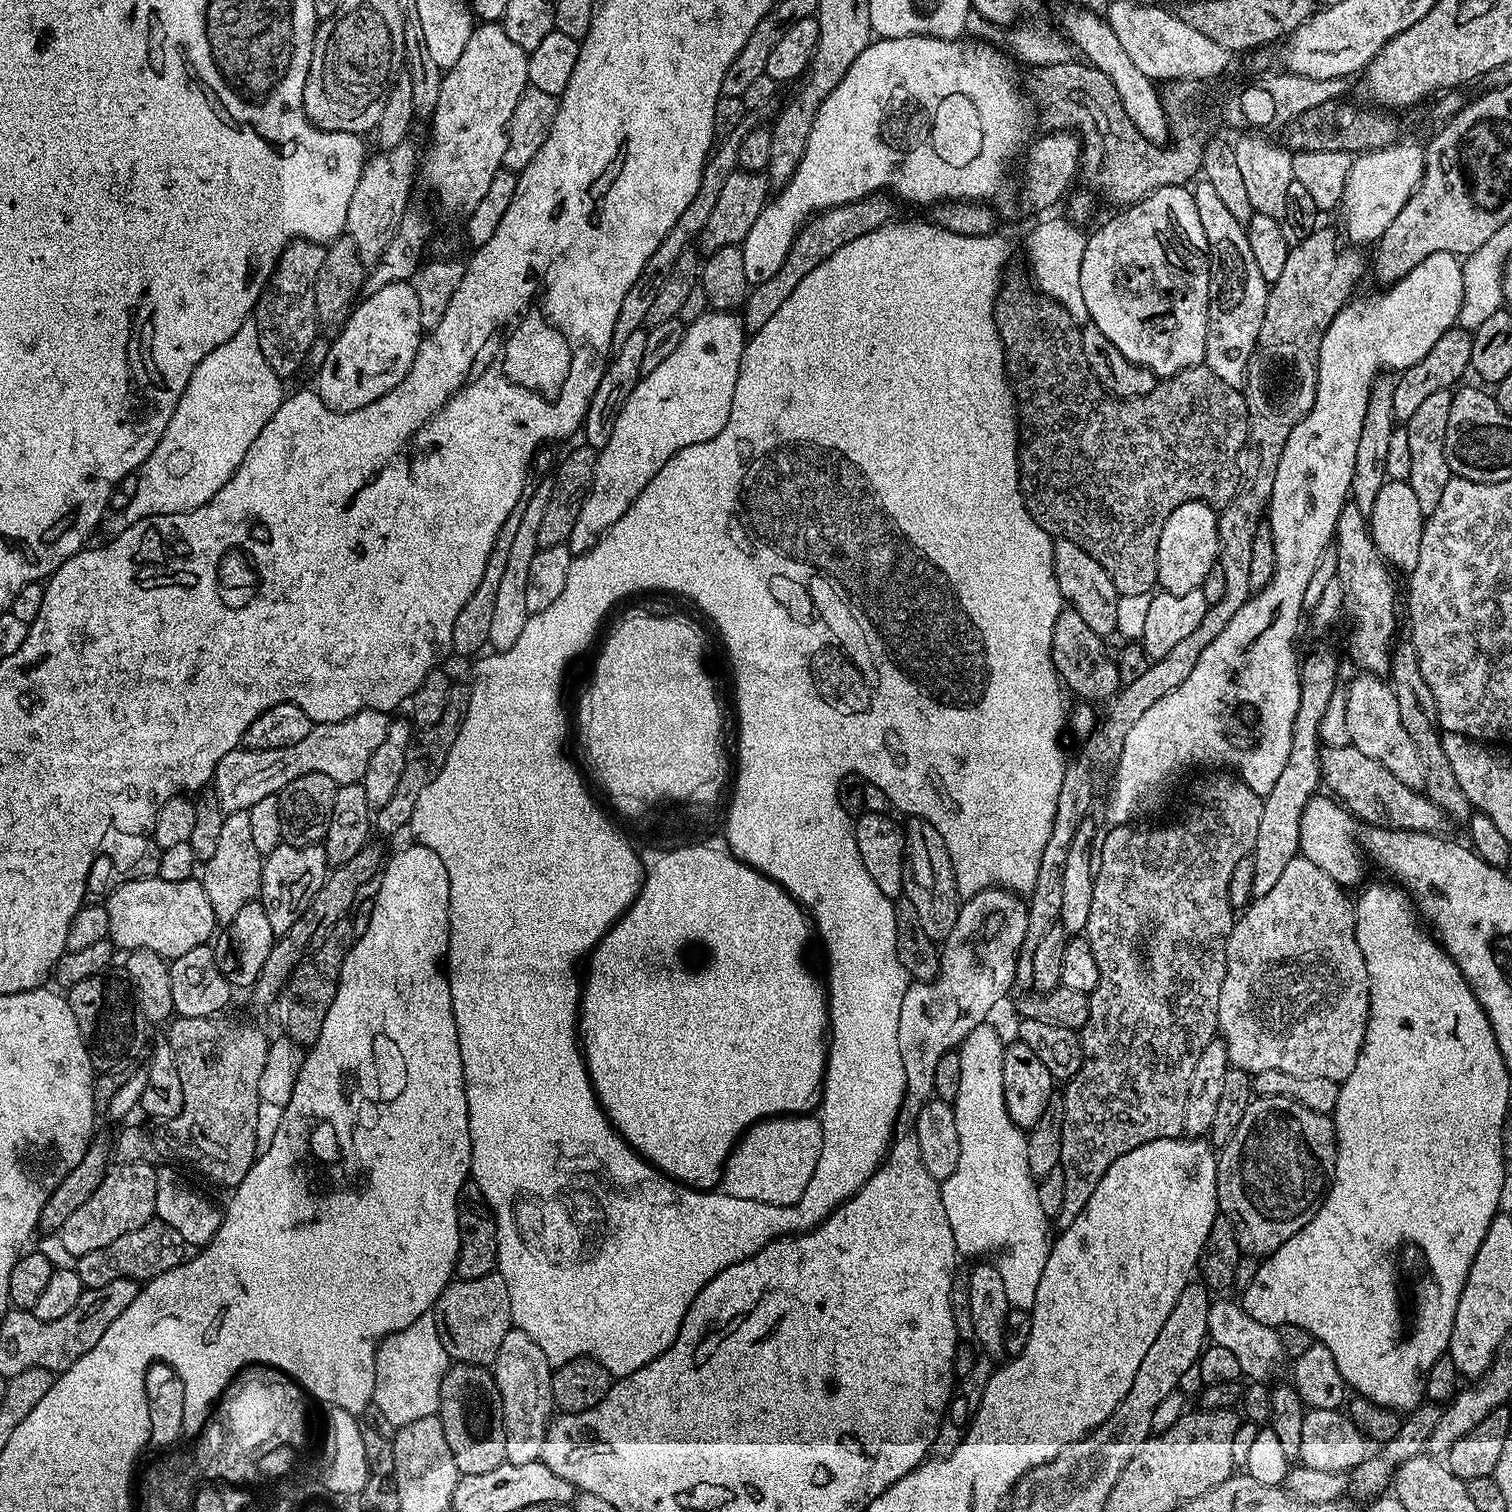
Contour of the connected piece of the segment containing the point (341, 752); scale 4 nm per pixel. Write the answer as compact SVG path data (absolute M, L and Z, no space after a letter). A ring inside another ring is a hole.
M367 708L342 722L313 726L310 734L306 734L302 742L294 742L294 746L282 746L278 750L250 750L241 746L230 750L230 754L226 754L226 758L222 758L216 767L216 801L226 814L247 812L254 806L254 802L276 796L283 788L290 786L294 778L302 778L302 774L311 772L326 774L326 778L338 786L359 784L366 774L366 766L370 766L374 750L378 750L382 738L386 738L389 723L389 713Z

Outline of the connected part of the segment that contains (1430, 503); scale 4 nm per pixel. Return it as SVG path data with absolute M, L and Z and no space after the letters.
M1438 390L1422 401L1422 406L1414 410L1414 414L1406 422L1408 441L1410 442L1410 478L1407 480L1414 490L1415 497L1421 506L1424 517L1434 514L1434 506L1442 498L1442 490L1446 490L1446 482L1452 480L1452 471L1446 462L1446 422L1450 422L1450 402L1452 392Z

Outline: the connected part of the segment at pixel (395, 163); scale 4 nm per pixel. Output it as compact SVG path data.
M405 142L377 151L377 156L367 161L360 175L354 195L350 197L350 210L346 210L346 234L358 246L358 258L365 266L380 263L382 254L390 246L404 213L409 211L408 195L412 192L412 179L418 176L418 152L411 142Z

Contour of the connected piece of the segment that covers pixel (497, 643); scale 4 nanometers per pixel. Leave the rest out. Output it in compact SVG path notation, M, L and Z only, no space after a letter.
M545 478L536 489L523 501L522 523L518 525L518 531L514 543L510 546L510 555L506 558L506 574L502 574L498 595L494 601L494 615L490 621L490 638L488 644L496 652L505 652L518 642L522 630L526 626L530 613L526 610L526 578L530 575L530 562L534 562L534 554L538 551L538 526L542 523L542 514L546 510L546 502L550 502L552 493L552 481Z

